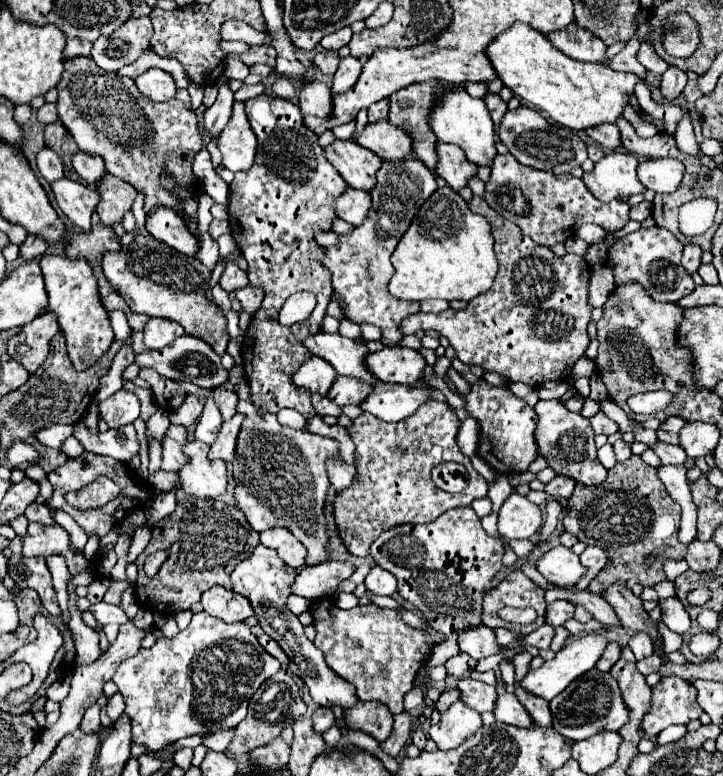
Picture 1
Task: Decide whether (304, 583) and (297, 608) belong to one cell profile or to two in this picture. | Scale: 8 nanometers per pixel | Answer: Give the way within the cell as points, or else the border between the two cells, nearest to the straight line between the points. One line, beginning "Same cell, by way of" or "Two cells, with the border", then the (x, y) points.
Two cells, with the border (290, 594), (299, 595), (301, 597), (313, 600)

